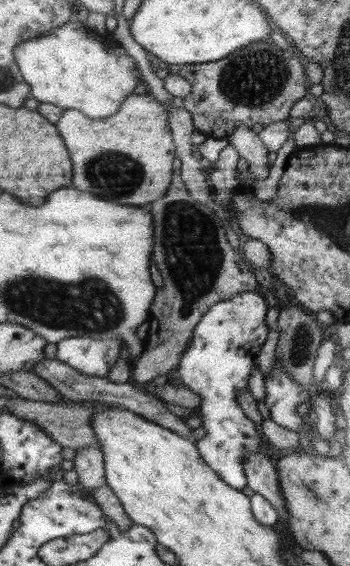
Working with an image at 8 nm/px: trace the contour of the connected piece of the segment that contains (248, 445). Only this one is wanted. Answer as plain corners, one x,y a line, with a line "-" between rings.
259,290
241,291
214,303
195,326
190,346
175,369
183,385
201,397
198,409
207,434
195,441
200,456
229,487
237,491
242,491
247,485
244,455
261,451
263,443
258,422
243,413
236,395
248,390
248,379
257,362
257,353
267,339
267,310
267,303

